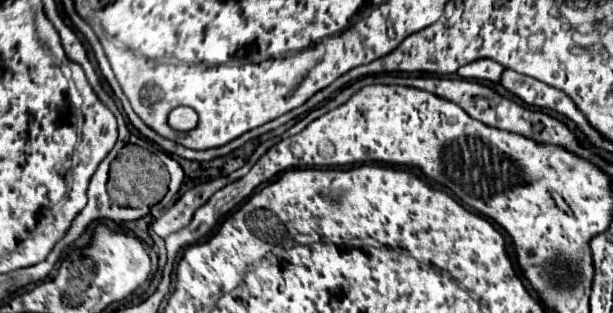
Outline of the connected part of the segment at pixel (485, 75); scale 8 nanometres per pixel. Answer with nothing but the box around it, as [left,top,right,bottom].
[458,60,504,82]

